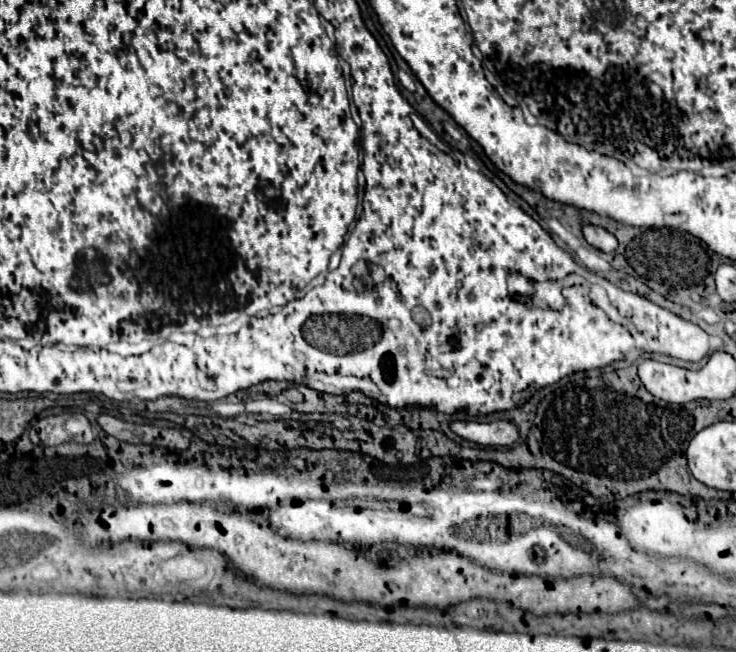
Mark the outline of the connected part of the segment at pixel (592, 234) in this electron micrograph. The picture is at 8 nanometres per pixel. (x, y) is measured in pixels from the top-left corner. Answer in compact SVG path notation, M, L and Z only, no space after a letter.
M585 226L583 236L593 248L597 248L601 252L613 252L619 246L617 238L611 232L607 232L605 228L601 228L601 226Z

